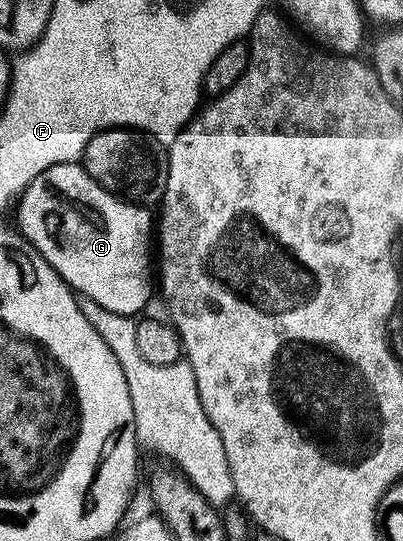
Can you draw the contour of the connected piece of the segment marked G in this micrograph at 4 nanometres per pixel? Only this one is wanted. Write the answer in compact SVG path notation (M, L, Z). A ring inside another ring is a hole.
M75 161L72 163L52 165L48 169L44 169L44 173L40 173L40 177L36 177L26 186L26 192L19 195L16 204L17 211L18 223L16 222L16 227L22 238L29 241L39 251L48 265L52 265L52 269L70 286L71 291L78 295L91 298L92 301L96 301L104 309L111 311L113 315L129 315L134 317L144 311L146 302L152 296L152 290L150 290L150 283L152 287L152 215L150 215L151 212L147 208L135 207L132 203L125 203L122 199L117 199L115 195L108 193L87 173L82 167L81 162Z

